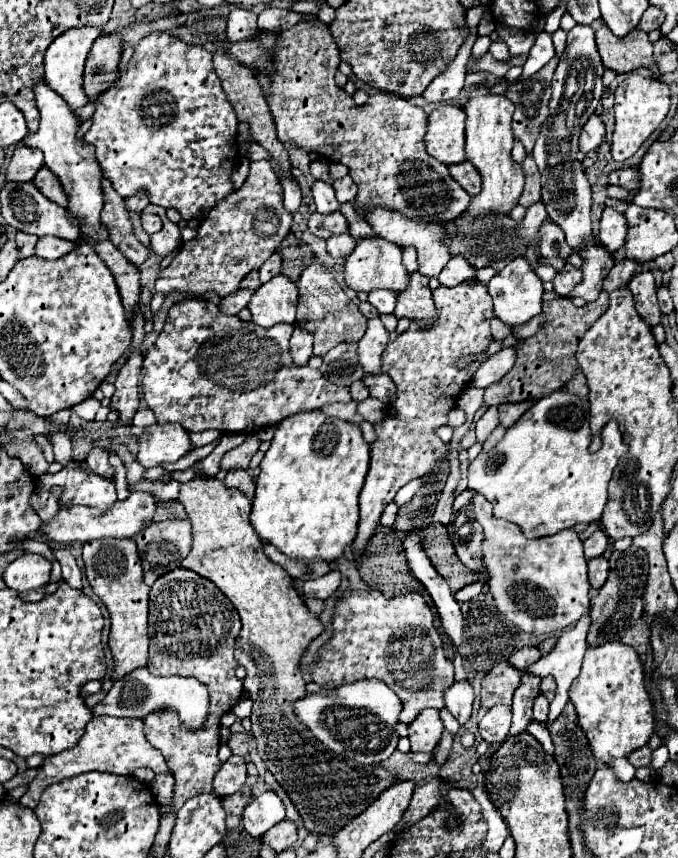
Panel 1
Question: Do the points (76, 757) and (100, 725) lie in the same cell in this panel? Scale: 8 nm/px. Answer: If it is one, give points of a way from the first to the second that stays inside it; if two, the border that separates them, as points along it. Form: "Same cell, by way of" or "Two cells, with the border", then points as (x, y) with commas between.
Same cell, by way of (91, 745)

